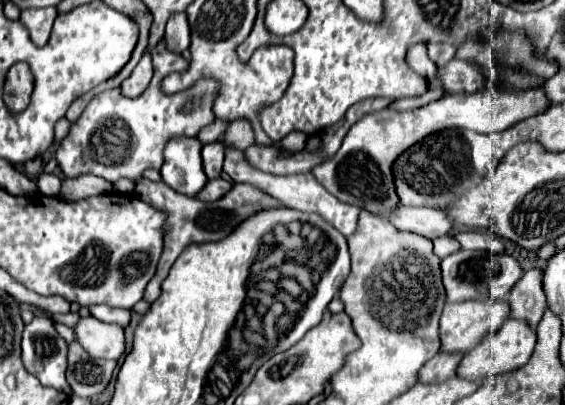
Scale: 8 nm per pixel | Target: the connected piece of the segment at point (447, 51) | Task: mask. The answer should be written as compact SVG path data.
M443 42L441 44L427 44L427 54L437 64L437 68L441 64L449 62L455 56L455 52L457 52L457 48L453 44L443 44Z

